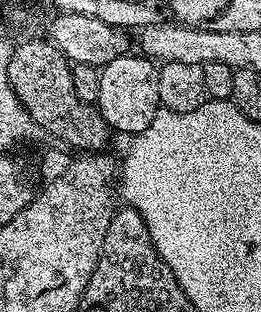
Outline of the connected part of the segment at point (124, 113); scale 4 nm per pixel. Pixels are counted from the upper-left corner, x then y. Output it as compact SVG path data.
M143 55L119 57L114 59L114 63L103 65L95 106L100 110L102 119L106 119L109 129L117 134L135 135L154 123L154 115L162 108L158 95L159 74L159 68Z

